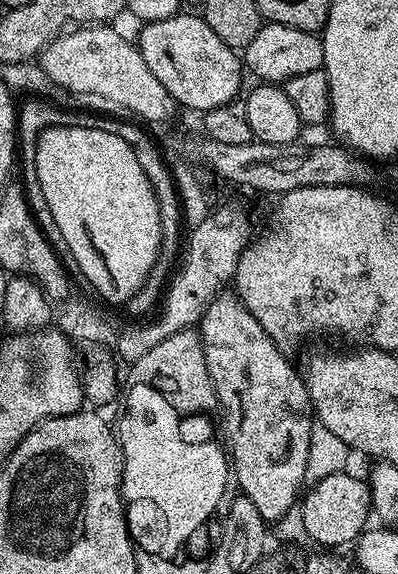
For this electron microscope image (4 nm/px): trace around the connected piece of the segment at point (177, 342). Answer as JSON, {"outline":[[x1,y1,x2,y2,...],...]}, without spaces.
{"outline":[[184,329,182,333,163,339,163,343,151,347,143,359,132,362,128,369,125,393,133,393,131,389,139,381,145,381,145,385,157,385,157,389,165,389,165,397,169,397,169,401,185,397,185,405,181,405,181,409,189,409,189,405,193,405,193,409,197,409,197,405,209,405,209,393,214,393,211,375,207,375,207,363,203,359,201,338,193,329]]}

